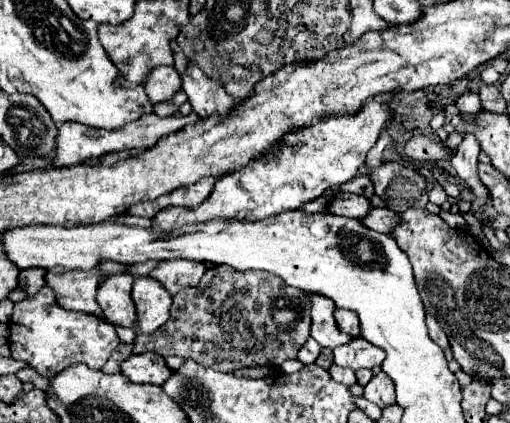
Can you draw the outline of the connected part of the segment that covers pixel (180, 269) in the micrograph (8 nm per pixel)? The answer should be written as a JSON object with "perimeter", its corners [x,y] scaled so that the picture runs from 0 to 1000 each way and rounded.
{"perimeter":[[[345,612],[329,622],[314,622],[294,650],[306,655],[333,697],[345,697],[345,688],[365,683],[365,678],[384,678],[392,669],[396,650],[404,645],[400,622],[376,622],[373,612]]]}

